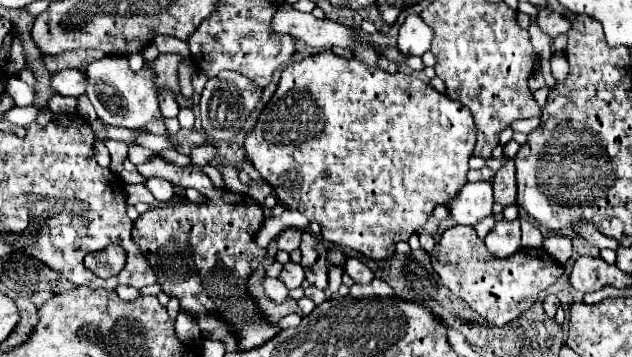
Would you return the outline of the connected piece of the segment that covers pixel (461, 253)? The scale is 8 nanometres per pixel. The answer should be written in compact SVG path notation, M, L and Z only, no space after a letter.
M455 225L443 231L439 245L426 232L419 235L419 242L421 248L431 255L432 267L439 273L443 285L457 297L465 299L491 325L499 327L527 311L537 295L563 275L563 267L545 249L519 249L507 259L493 257L477 237L475 229L465 225Z

